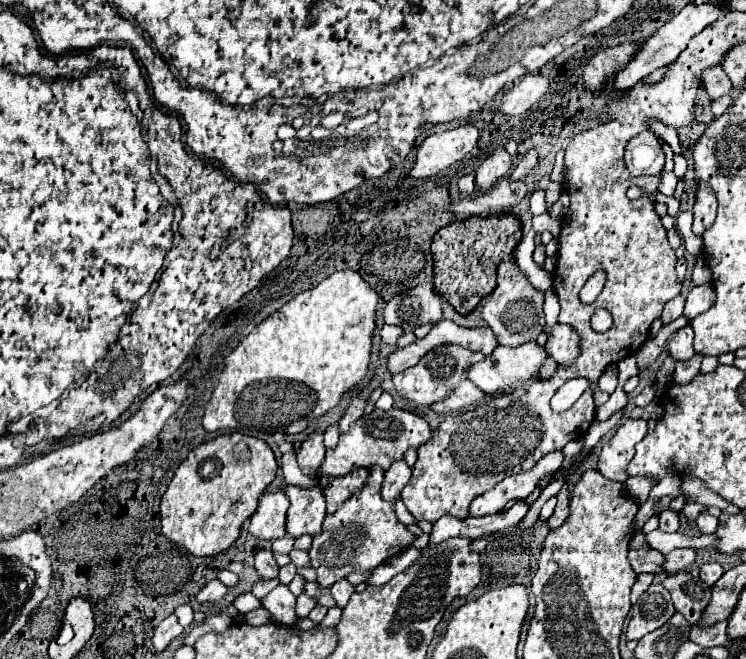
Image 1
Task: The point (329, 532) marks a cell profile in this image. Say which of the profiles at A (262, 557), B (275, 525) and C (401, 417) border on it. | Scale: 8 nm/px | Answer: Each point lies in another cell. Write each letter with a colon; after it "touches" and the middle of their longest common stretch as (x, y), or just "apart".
A: apart
B: apart
C: touches (378, 467)

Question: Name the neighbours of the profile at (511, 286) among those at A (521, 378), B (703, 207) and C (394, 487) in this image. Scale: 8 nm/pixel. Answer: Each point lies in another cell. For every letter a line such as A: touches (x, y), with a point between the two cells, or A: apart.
A: touches (517, 345)
B: apart
C: apart

